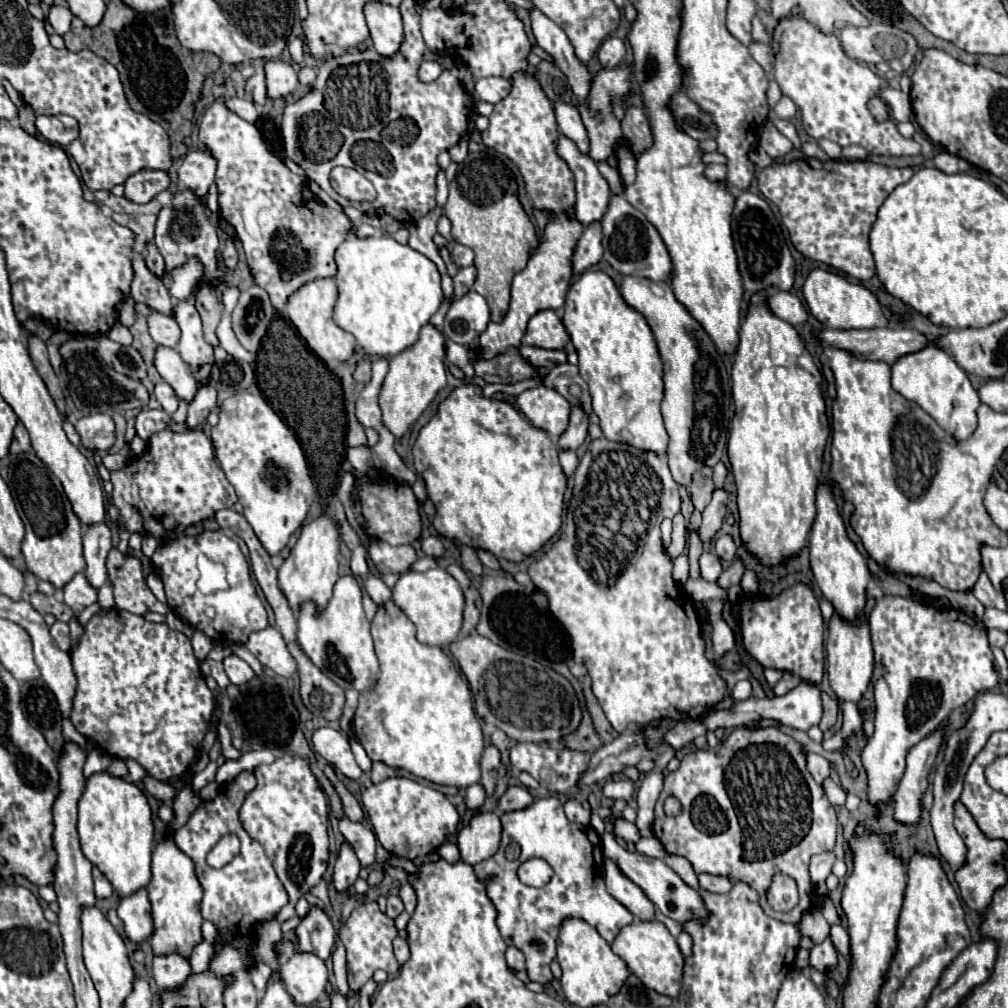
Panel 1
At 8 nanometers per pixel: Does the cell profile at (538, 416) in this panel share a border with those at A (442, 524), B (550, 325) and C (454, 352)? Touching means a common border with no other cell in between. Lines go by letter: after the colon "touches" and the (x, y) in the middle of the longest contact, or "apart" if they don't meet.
A: touches (533, 423)
B: apart
C: apart

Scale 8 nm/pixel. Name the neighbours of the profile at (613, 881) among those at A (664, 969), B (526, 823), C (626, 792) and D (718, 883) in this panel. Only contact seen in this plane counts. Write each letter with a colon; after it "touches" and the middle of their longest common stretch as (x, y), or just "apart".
A: touches (643, 919)
B: touches (612, 895)
C: apart
D: apart

